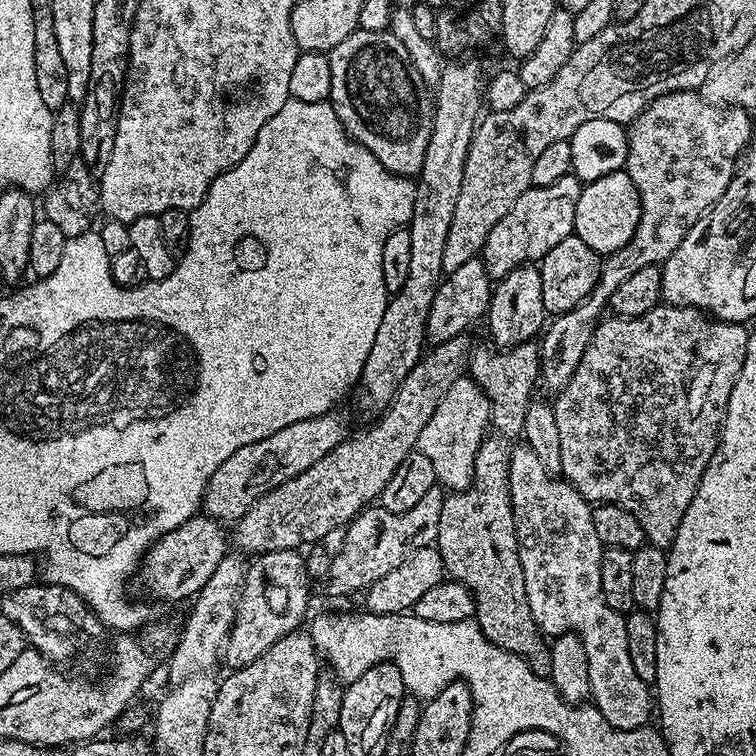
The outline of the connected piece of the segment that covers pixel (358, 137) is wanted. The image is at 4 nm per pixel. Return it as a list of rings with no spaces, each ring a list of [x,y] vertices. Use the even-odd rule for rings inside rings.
[[[357,30],[338,42],[338,46],[327,53],[327,57],[330,62],[330,103],[349,137],[372,154],[386,171],[403,178],[418,177],[431,138],[434,104],[429,97],[428,100],[424,97],[425,89],[420,77],[416,75],[416,67],[412,65],[406,46],[402,46],[402,42],[398,42],[390,30]]]

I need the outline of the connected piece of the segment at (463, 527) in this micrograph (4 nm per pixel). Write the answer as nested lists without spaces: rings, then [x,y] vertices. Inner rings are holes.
[[[485,443],[476,455],[474,475],[467,487],[445,495],[435,547],[444,559],[445,573],[453,581],[470,585],[478,593],[474,619],[482,631],[499,648],[505,648],[507,652],[512,652],[516,656],[532,658],[535,652],[541,650],[542,644],[537,624],[533,622],[530,614],[530,602],[526,602],[526,582],[522,578],[522,562],[518,558],[516,515],[512,509],[512,493],[510,456],[508,460],[507,454],[502,449]]]

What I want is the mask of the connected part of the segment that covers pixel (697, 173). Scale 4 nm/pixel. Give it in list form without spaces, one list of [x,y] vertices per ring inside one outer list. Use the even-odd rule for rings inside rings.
[[[673,90],[669,96],[660,96],[645,110],[644,116],[637,118],[636,125],[633,128],[631,126],[628,137],[626,171],[640,195],[640,221],[636,227],[636,234],[630,238],[630,242],[626,242],[626,246],[603,257],[600,277],[591,294],[570,311],[559,313],[553,319],[556,321],[547,325],[543,333],[545,336],[544,344],[542,343],[540,348],[540,358],[543,383],[548,383],[548,388],[553,394],[563,392],[574,370],[578,370],[578,362],[582,362],[582,354],[586,354],[586,346],[594,334],[597,321],[605,315],[606,309],[612,303],[614,290],[618,290],[618,286],[622,286],[622,282],[626,282],[630,274],[642,270],[642,266],[660,266],[672,257],[674,250],[682,246],[690,229],[708,215],[709,208],[723,201],[726,186],[730,186],[733,178],[734,157],[747,149],[749,143],[750,135],[746,133],[742,119],[726,120],[724,116],[718,115],[716,109],[700,108],[692,91],[686,96],[682,95],[680,90]]]

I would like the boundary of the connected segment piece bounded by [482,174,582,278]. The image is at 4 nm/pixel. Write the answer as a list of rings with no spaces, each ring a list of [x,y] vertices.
[[[569,174],[558,178],[550,186],[533,186],[527,188],[510,206],[506,218],[490,230],[490,234],[484,243],[482,259],[491,275],[499,278],[505,276],[514,266],[527,262],[539,262],[544,255],[562,238],[573,235],[574,232],[574,210],[578,210],[578,198],[582,181],[579,177]]]

